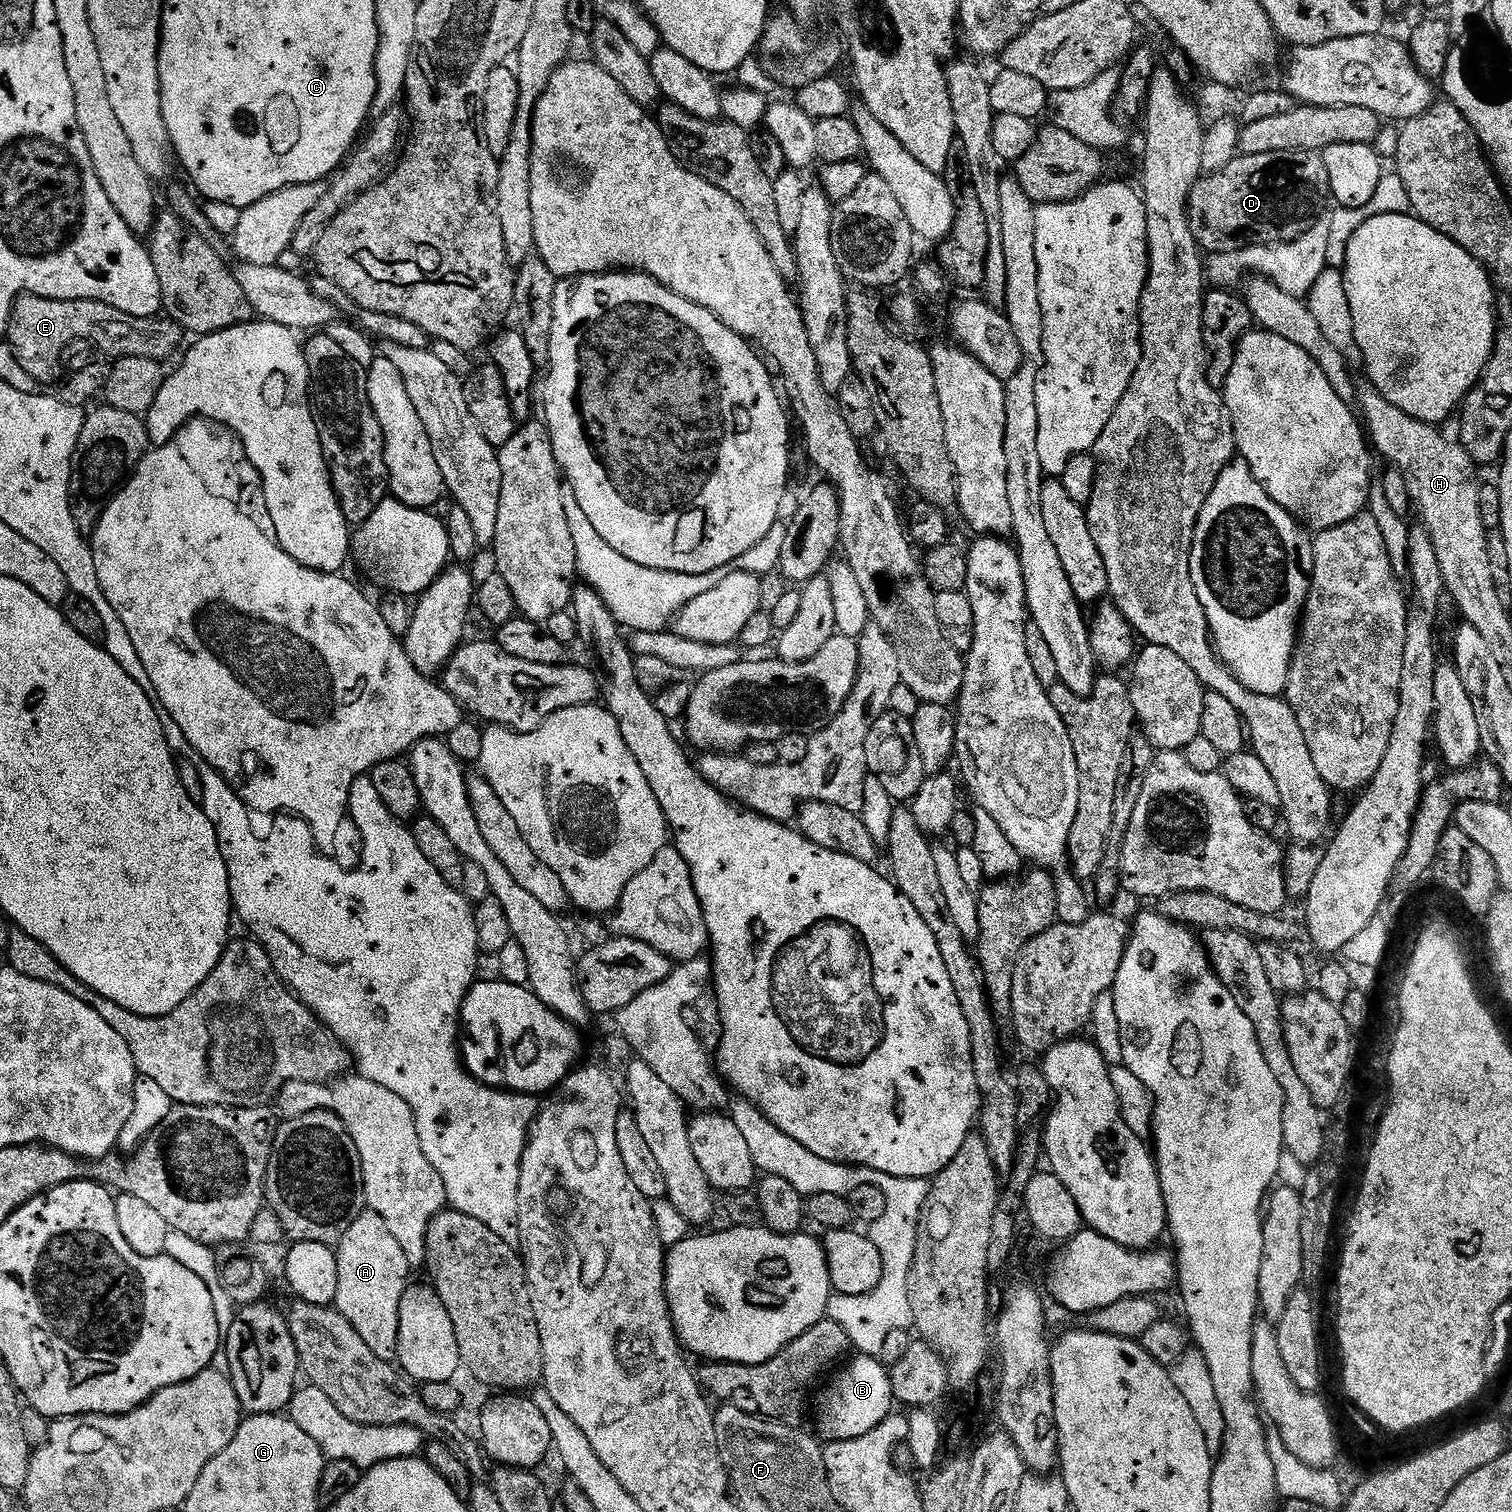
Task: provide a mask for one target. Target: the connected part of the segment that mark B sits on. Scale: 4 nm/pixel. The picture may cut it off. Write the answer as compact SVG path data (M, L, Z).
M856 1354L848 1362L824 1389L819 1389L820 1405L816 1408L815 1431L828 1442L860 1438L862 1434L874 1430L874 1426L881 1424L894 1412L889 1369L875 1356Z

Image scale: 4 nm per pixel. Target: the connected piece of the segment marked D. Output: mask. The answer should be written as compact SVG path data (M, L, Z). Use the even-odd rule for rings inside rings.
M1275 152L1274 154L1254 154L1237 156L1230 166L1226 166L1220 172L1209 172L1201 175L1191 194L1188 195L1188 221L1190 230L1194 234L1196 243L1200 245L1205 253L1215 254L1217 252L1239 252L1241 248L1246 248L1254 244L1285 244L1291 240L1296 240L1302 234L1306 234L1314 226L1314 222L1325 215L1324 207L1330 204L1330 174L1326 174L1326 162L1323 155L1315 152Z

